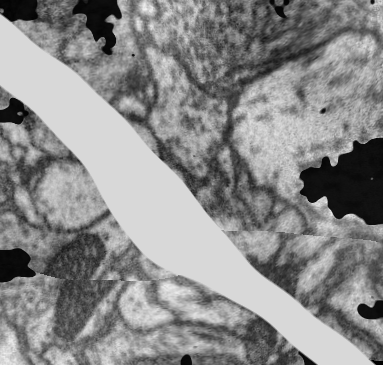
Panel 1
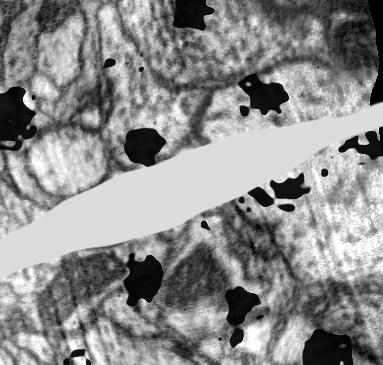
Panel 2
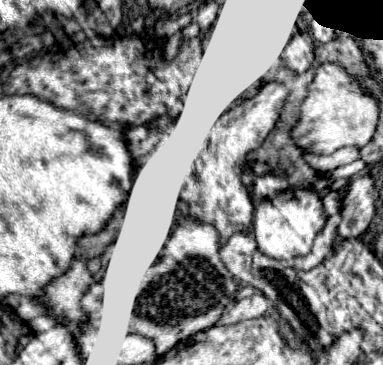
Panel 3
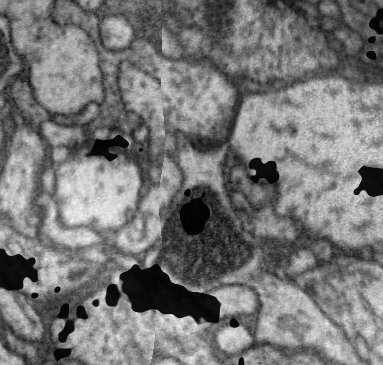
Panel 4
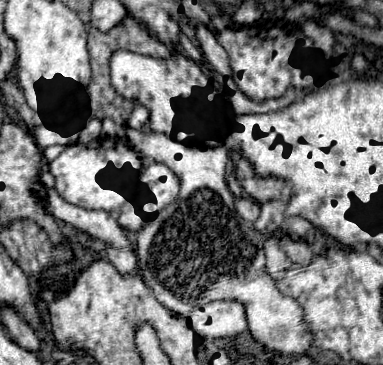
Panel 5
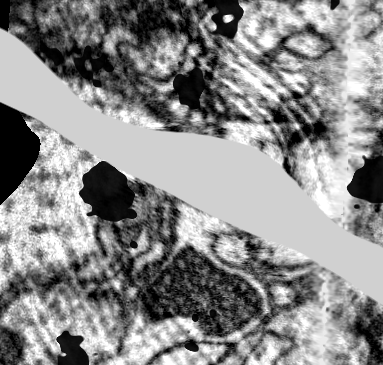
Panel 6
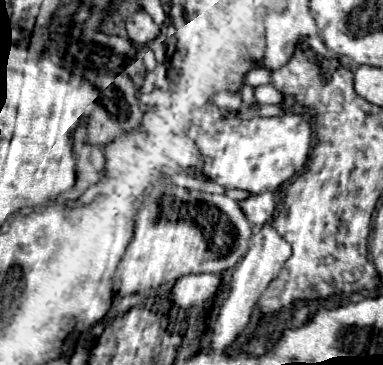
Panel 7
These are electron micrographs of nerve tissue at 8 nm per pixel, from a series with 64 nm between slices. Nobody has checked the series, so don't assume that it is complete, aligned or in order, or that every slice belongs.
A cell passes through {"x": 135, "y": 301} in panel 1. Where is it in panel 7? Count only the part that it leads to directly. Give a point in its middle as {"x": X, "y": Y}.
{"x": 257, "y": 209}

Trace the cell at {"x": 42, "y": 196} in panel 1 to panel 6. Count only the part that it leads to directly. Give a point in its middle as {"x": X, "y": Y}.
{"x": 320, "y": 173}

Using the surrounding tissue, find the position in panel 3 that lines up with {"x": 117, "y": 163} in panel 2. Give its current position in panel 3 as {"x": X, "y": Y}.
{"x": 249, "y": 235}

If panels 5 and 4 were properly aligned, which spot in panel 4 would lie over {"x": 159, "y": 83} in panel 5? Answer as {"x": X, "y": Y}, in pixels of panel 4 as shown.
{"x": 172, "y": 73}

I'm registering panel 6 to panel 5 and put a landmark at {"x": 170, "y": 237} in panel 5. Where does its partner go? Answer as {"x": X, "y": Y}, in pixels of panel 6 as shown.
{"x": 233, "y": 289}

